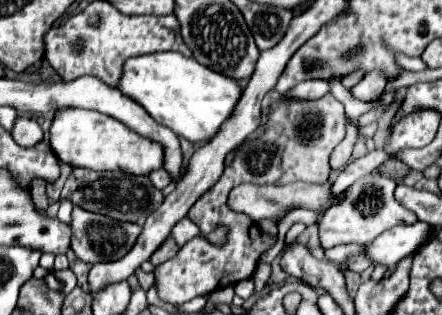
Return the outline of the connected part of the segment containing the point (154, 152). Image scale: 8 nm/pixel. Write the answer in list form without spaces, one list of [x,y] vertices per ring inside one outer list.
[[[62,108],[62,112],[54,114],[50,126],[50,146],[52,152],[64,164],[90,170],[120,170],[130,174],[148,174],[156,168],[162,168],[164,162],[164,150],[160,144],[142,138],[116,118],[84,108]]]

